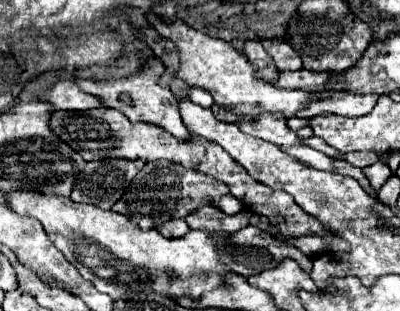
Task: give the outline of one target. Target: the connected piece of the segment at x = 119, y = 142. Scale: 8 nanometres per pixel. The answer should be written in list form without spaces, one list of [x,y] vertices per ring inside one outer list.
[[[92,108],[82,112],[62,112],[52,110],[50,116],[50,130],[58,134],[62,142],[66,142],[74,152],[78,152],[86,162],[98,160],[98,158],[142,158],[146,162],[152,160],[170,160],[178,162],[186,168],[198,170],[202,174],[208,174],[220,182],[224,182],[230,188],[230,194],[244,202],[246,210],[268,216],[272,224],[278,226],[280,234],[284,238],[300,238],[308,234],[328,232],[318,218],[306,214],[290,194],[282,190],[272,190],[266,184],[254,180],[238,162],[230,158],[228,152],[224,152],[218,144],[208,142],[202,136],[192,136],[190,140],[176,140],[170,132],[162,130],[154,124],[132,124],[120,110],[114,108]]]

